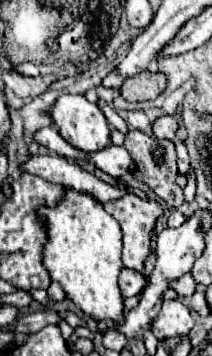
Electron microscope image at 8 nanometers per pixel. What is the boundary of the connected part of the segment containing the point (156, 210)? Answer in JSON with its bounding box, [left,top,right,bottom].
[104,193,164,271]

